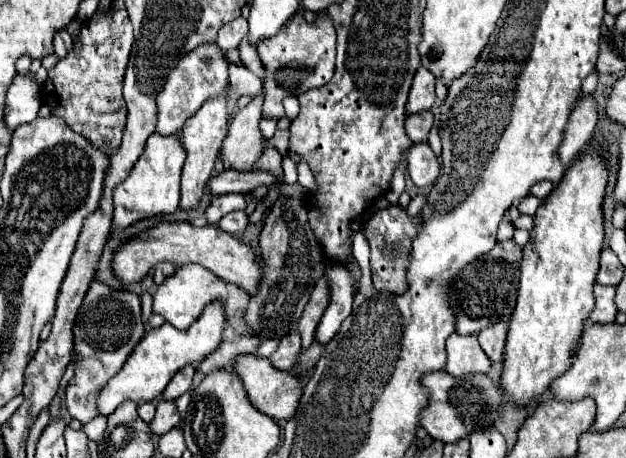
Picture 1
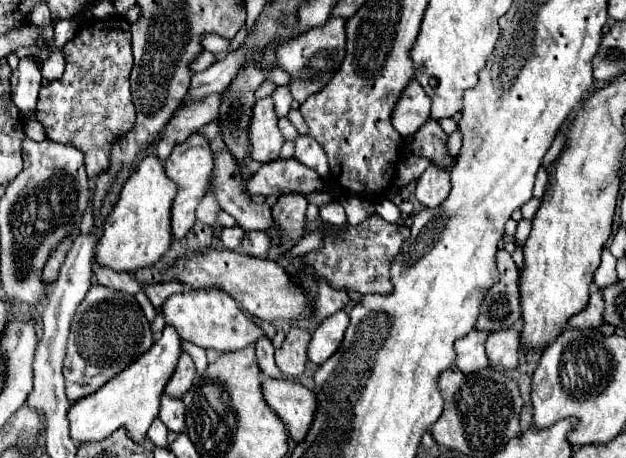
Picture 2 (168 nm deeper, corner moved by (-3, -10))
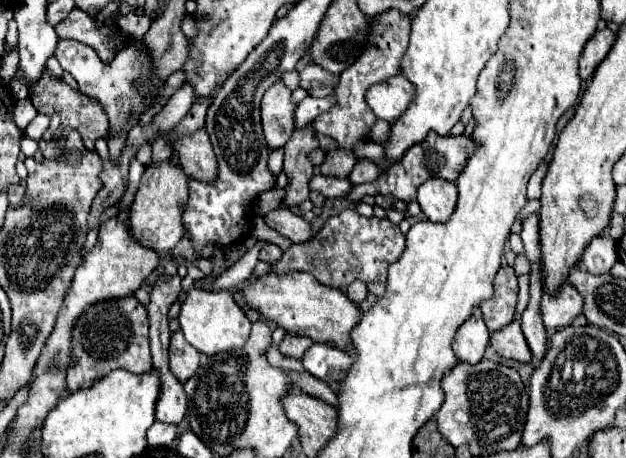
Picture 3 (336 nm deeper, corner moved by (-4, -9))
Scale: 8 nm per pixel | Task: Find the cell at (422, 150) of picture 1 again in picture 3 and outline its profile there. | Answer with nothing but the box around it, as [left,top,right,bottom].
[418,178,458,222]

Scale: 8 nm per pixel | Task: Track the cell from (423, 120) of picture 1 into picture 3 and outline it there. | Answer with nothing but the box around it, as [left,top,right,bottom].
[348,132,476,204]

